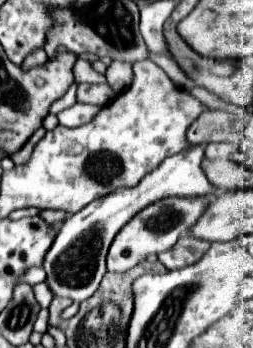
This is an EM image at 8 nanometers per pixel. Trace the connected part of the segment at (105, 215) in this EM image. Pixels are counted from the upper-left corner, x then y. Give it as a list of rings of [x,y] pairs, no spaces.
[[[191,146],[163,160],[137,186],[109,192],[107,196],[97,198],[79,212],[71,214],[57,232],[57,238],[51,250],[47,252],[43,264],[47,272],[47,284],[53,290],[53,294],[67,296],[73,302],[83,302],[89,296],[93,296],[93,292],[99,288],[103,274],[107,272],[105,256],[113,238],[135,214],[139,214],[149,204],[159,202],[163,198],[199,198],[199,196],[205,198],[215,194],[213,184],[207,180],[201,168],[201,160],[203,160],[203,146]]]

